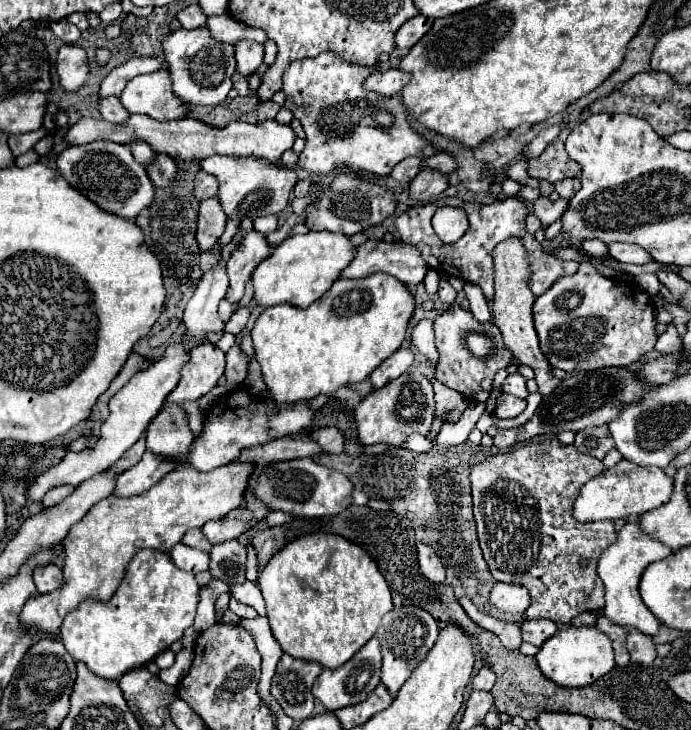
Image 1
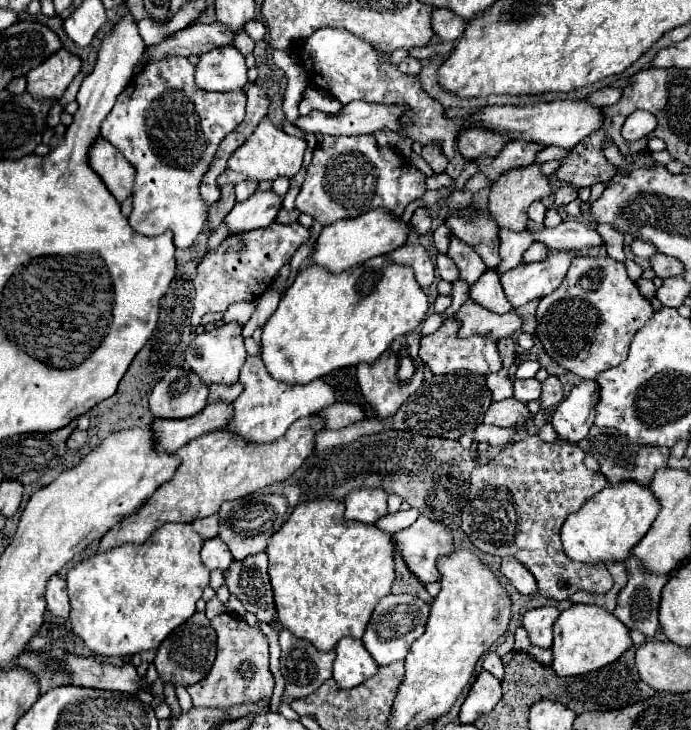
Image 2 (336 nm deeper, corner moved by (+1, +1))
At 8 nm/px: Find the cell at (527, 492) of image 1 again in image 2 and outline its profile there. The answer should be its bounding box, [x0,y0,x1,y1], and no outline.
[461,436,613,600]

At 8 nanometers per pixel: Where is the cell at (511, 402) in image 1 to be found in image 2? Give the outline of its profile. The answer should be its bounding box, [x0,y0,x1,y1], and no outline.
[483,398,529,426]

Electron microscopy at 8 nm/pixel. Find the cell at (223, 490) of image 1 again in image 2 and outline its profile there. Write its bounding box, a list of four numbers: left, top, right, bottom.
[97,416,323,554]

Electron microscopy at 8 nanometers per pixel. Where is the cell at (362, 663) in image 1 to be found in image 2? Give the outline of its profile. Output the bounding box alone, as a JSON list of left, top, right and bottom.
[333,638,379,690]

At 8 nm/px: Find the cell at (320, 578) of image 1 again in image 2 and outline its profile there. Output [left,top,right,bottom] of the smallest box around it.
[265,500,395,652]

